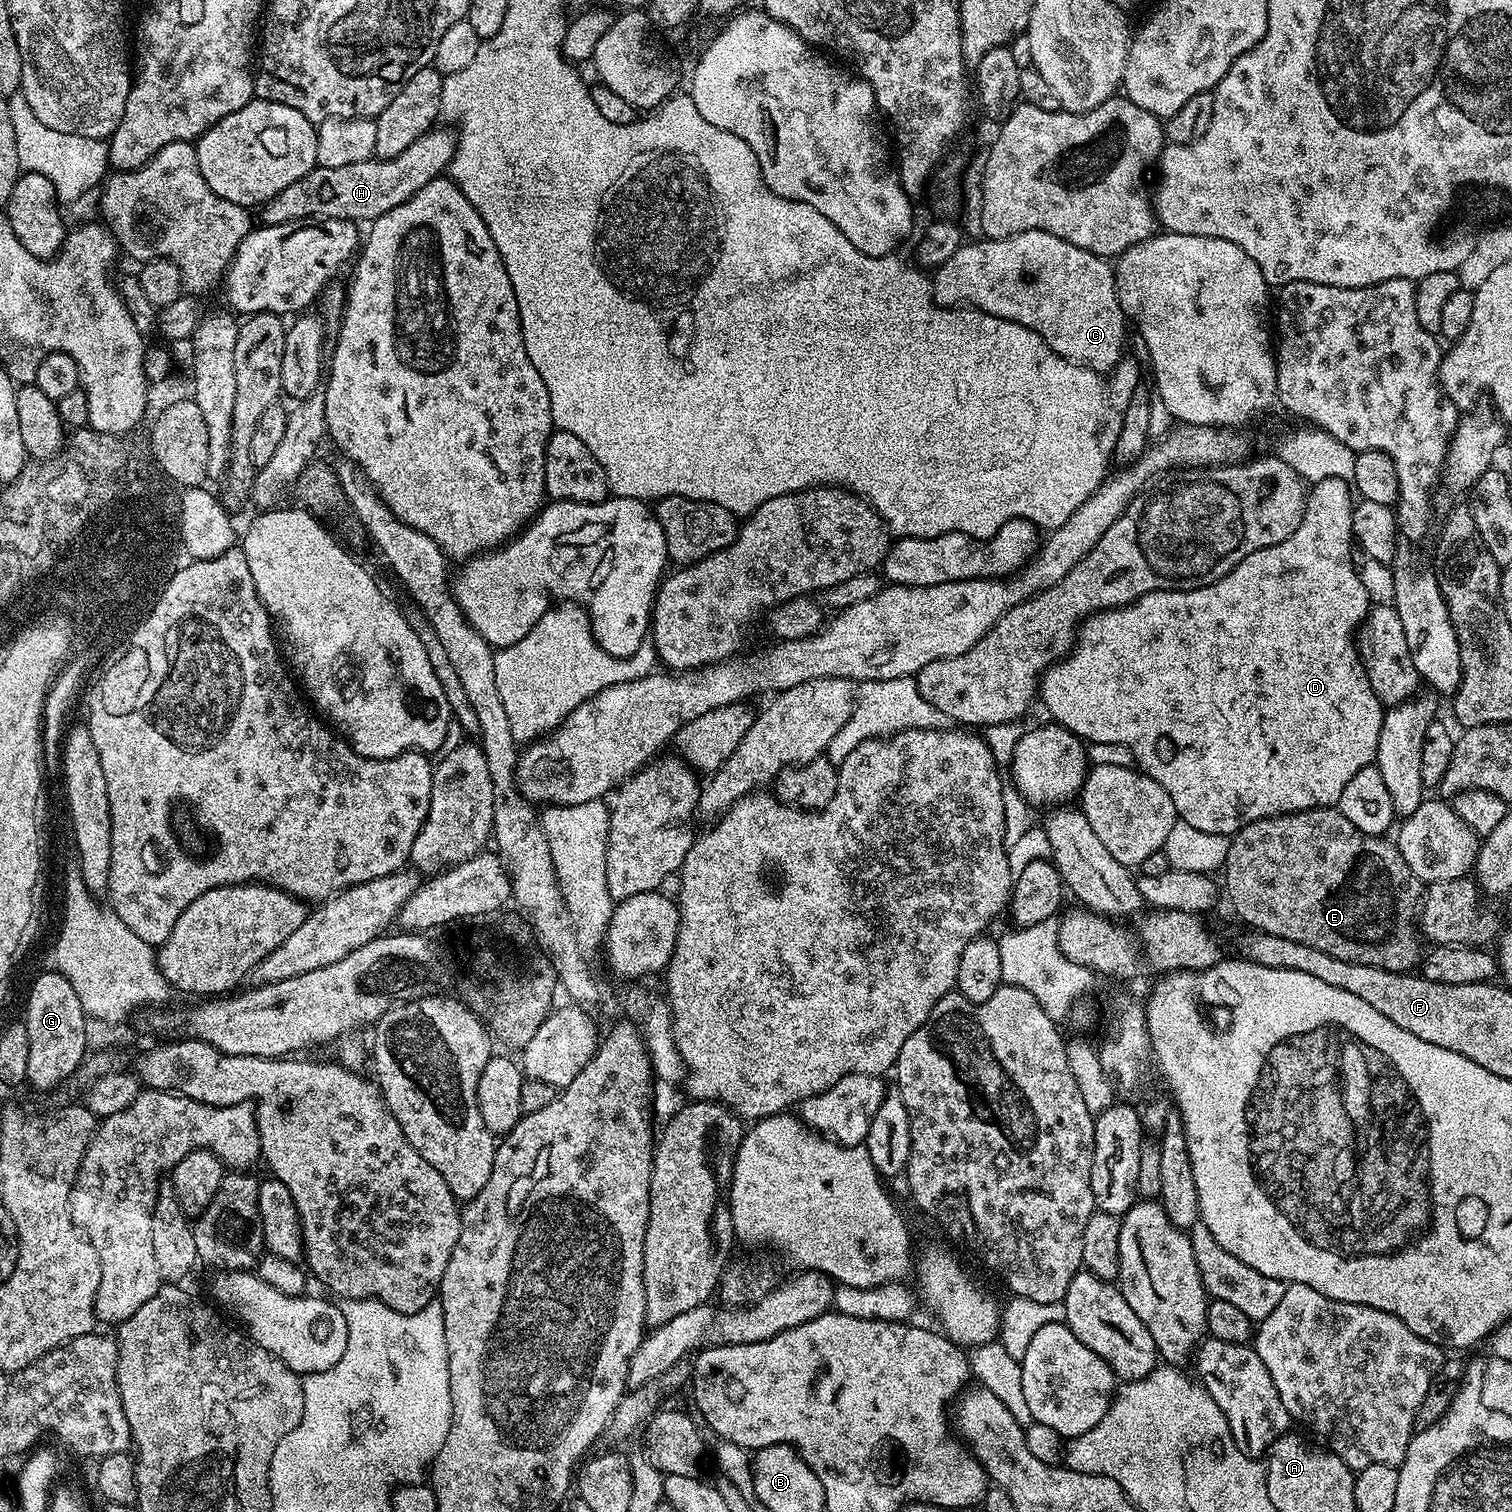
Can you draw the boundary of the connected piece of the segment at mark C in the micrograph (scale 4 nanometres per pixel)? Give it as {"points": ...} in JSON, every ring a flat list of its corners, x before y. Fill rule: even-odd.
{"points":[[1026,230,1022,234,1014,234,1005,240,980,238,977,244,961,243,960,249,935,269,931,281,933,298,936,299,937,304,945,308,967,306,1003,320,1018,322,1022,326,1026,326,1028,322,1028,328,1036,326,1038,322,1036,328,1040,330,1040,336,1046,342,1046,346,1050,346,1054,354,1074,364,1087,364,1098,373,1108,374,1125,355,1126,317,1118,302,1113,265,1105,257,1095,256,1092,252,1082,250,1049,232],[1024,286,1038,286,1040,292,1048,296,1042,296,1038,300,1034,298,1034,302,1030,302,1030,308,1026,308,1026,302,1018,298,1020,296,1018,292,1022,292]]}

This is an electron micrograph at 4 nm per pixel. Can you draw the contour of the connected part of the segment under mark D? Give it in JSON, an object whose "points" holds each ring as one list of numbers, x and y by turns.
{"points":[[1336,477,1324,478,1321,481,1313,483,1310,491,1307,493,1304,501,1304,513,1302,514,1302,522,1298,526,1298,530,1294,530,1294,534,1290,534,1290,538,1286,538,1286,542,1278,542,1274,546,1266,546,1262,550,1254,550,1254,554,1250,554,1246,558,1242,558,1238,562,1238,566,1234,566,1234,570,1230,570,1220,580,1216,580,1212,584,1207,584,1201,588,1194,590,1186,590,1178,592,1176,590,1166,590,1165,592,1148,592,1142,598,1138,598,1133,604,1126,604,1122,608,1108,608,1104,612,1096,612,1093,616,1089,616,1087,620,1081,623,1077,633,1076,642,1072,645,1071,652,1062,660,1056,661,1044,673,1039,685,1038,696,1048,707,1048,712,1053,721,1060,727,1070,730,1074,735,1079,736,1081,740,1092,744,1128,744,1128,748,1132,751,1132,756,1137,760,1139,771,1145,776,1154,778,1154,782,1158,782,1158,786,1162,786,1162,790,1166,790,1166,794,1170,794,1170,802,1174,802,1177,817,1183,823,1194,826,1194,830,1206,830,1210,834,1222,834,1231,837,1240,831,1245,824,1261,820,1262,818,1270,818,1271,816,1282,816,1285,812,1305,812,1308,808,1331,808,1339,805,1342,798,1342,790,1346,790,1346,782,1350,782,1350,778,1354,778,1354,774,1358,774,1358,770,1362,770,1367,764,1373,763,1376,759,1376,751,1378,750,1378,742,1380,741,1380,731,1382,730,1382,722,1384,721,1385,705,1374,694,1374,690,1370,686,1370,682,1366,678,1366,670,1364,664,1360,660,1360,649,1356,646,1356,637,1360,623,1368,616,1370,601,1368,601,1368,592,1364,589,1364,584,1360,581,1358,573,1352,569,1352,548,1354,552,1354,541,1352,539,1352,509,1354,507,1354,492,1350,484,1345,480,1339,480]]}

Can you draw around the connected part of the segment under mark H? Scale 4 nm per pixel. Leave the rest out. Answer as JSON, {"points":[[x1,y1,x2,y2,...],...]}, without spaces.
{"points":[[433,127,418,142,406,146,402,154,389,160,375,158,366,162,354,162,351,166,311,168,298,182,290,182,282,194,264,201,259,209,261,225,286,224,293,220,350,220,371,222,382,214,402,206,426,182,445,175,456,153,457,133,447,127]]}

